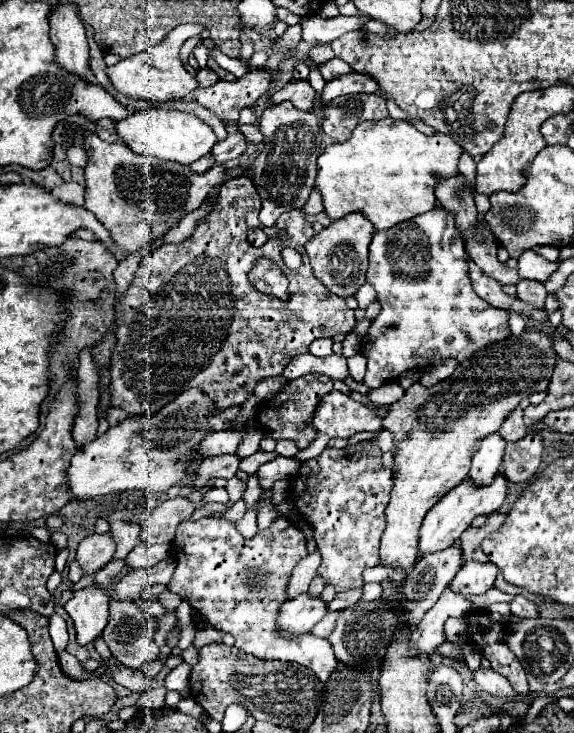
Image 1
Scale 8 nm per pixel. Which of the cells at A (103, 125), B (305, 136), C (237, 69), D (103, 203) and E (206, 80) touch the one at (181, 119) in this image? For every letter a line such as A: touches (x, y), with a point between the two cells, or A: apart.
A: touches (118, 133)
B: apart
C: apart
D: touches (155, 156)
E: apart

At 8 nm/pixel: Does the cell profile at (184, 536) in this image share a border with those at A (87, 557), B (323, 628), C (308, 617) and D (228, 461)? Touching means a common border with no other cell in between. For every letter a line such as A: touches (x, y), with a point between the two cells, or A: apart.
A: apart
B: touches (317, 636)
C: touches (277, 631)
D: apart

